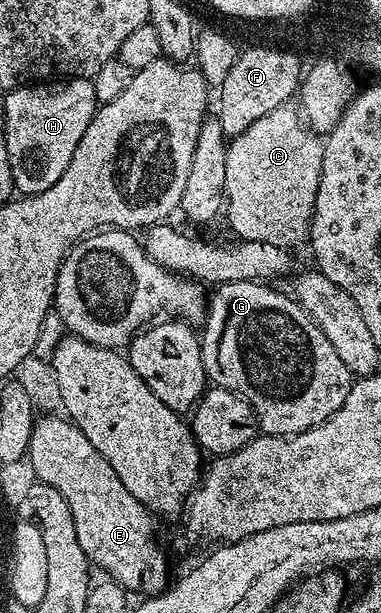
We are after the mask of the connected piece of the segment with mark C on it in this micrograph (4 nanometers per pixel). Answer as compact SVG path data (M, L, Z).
M285 104L274 108L274 112L266 112L266 116L262 116L262 120L254 120L254 124L250 124L250 128L246 128L246 132L242 132L237 138L229 141L228 155L226 156L226 188L224 189L226 218L228 214L228 226L236 233L235 237L245 242L265 242L266 244L278 244L285 248L293 248L292 246L298 245L303 238L305 241L312 229L312 213L316 203L318 184L322 176L324 143L321 135L316 132L310 132L305 119L295 109L292 111L290 107L291 105Z

